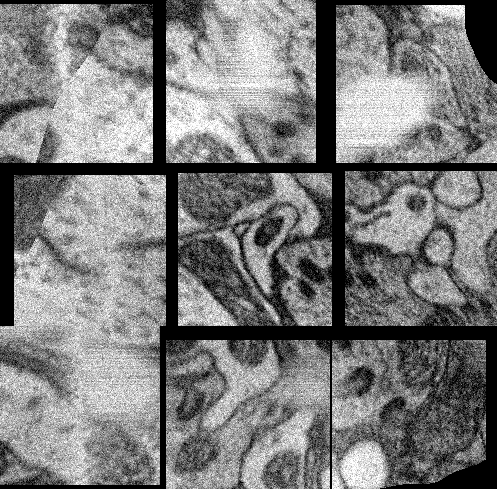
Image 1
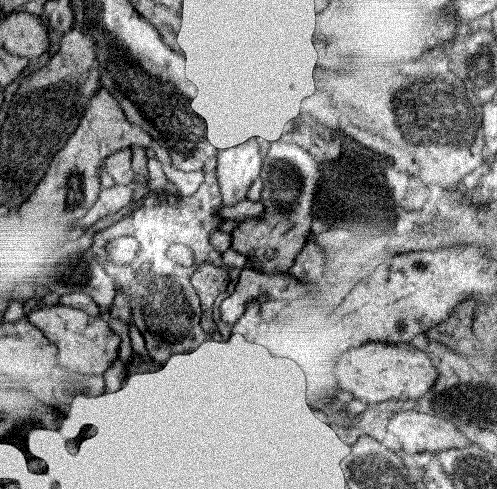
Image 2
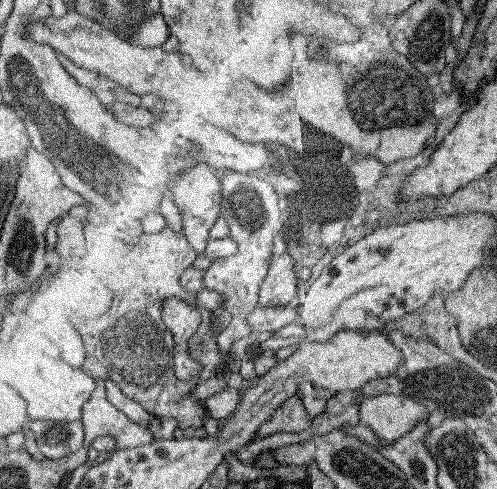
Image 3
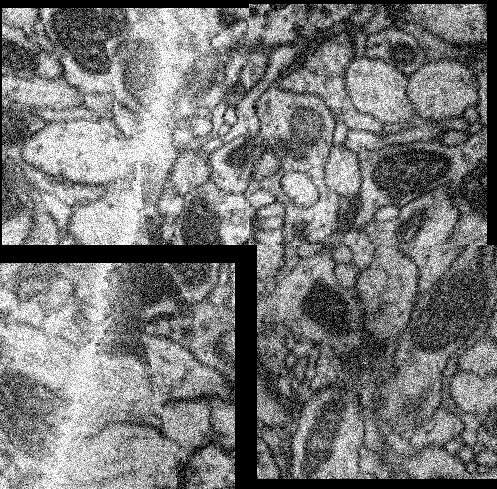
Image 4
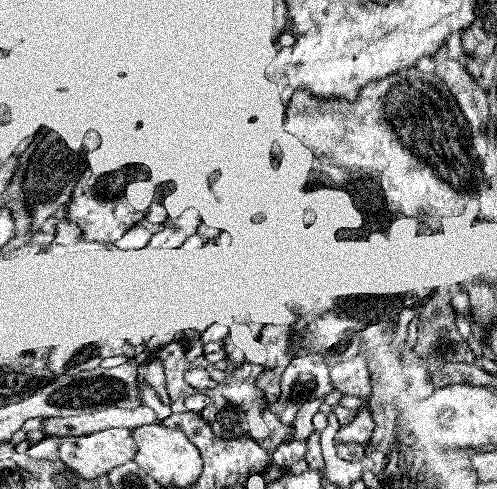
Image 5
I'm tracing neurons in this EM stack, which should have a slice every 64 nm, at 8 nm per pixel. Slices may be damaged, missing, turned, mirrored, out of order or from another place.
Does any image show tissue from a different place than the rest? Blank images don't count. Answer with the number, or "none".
1

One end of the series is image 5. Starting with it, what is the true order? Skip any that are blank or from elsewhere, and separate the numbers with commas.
5, 4, 2, 3

